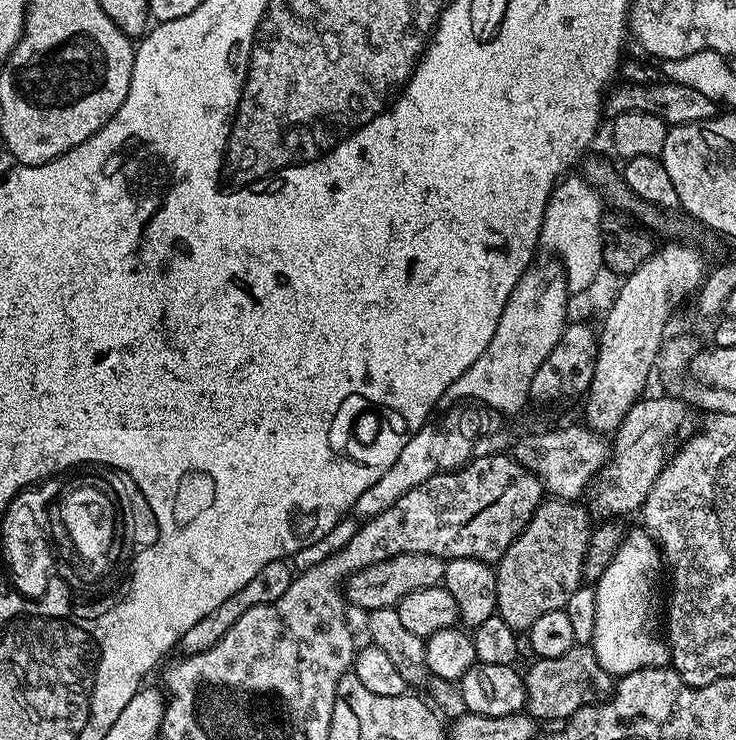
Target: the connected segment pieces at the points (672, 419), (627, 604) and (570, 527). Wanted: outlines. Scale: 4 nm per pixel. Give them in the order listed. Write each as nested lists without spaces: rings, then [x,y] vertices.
[[[648,394],[626,410],[626,418],[622,418],[614,433],[616,441],[611,441],[608,462],[594,481],[590,510],[595,517],[598,515],[601,521],[608,522],[626,512],[639,513],[643,509],[658,474],[664,469],[670,452],[668,443],[676,439],[679,441],[680,431],[692,420],[693,409],[685,404],[670,396]]]
[[[629,531],[606,566],[602,578],[594,581],[594,634],[590,645],[601,673],[619,678],[643,668],[663,668],[669,663],[667,643],[656,632],[656,587],[660,584],[662,557],[647,531]]]
[[[548,498],[541,503],[540,507],[536,509],[536,513],[530,518],[530,522],[518,534],[518,538],[514,538],[514,542],[506,550],[506,554],[502,554],[502,558],[495,565],[496,570],[496,610],[498,615],[506,622],[506,626],[510,626],[513,632],[517,634],[527,633],[530,626],[534,626],[534,622],[538,622],[538,618],[542,618],[542,614],[550,614],[550,610],[558,610],[559,608],[567,609],[568,599],[570,594],[574,594],[577,588],[582,584],[582,562],[586,558],[586,550],[588,549],[588,539],[592,536],[594,527],[593,521],[590,519],[590,512],[587,507],[579,508],[581,505],[576,502],[569,502],[567,500],[558,500],[555,498]]]

